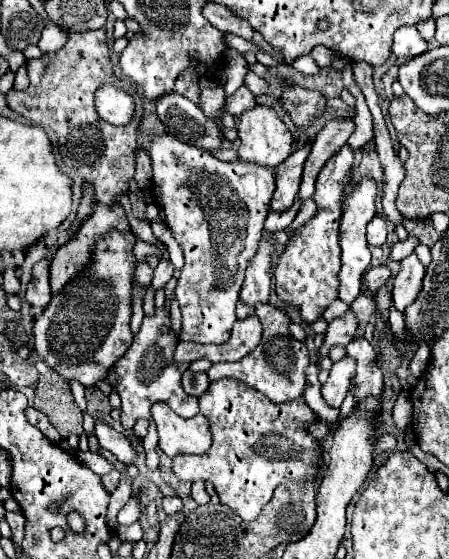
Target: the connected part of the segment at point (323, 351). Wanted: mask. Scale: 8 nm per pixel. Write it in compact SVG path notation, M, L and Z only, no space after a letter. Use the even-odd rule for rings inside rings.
M352 311L352 315L344 315L340 319L334 319L328 325L328 331L326 331L326 337L324 337L324 345L318 349L318 359L328 357L330 349L336 347L336 345L346 347L354 339L356 327L358 327L358 319L356 319L354 311Z

